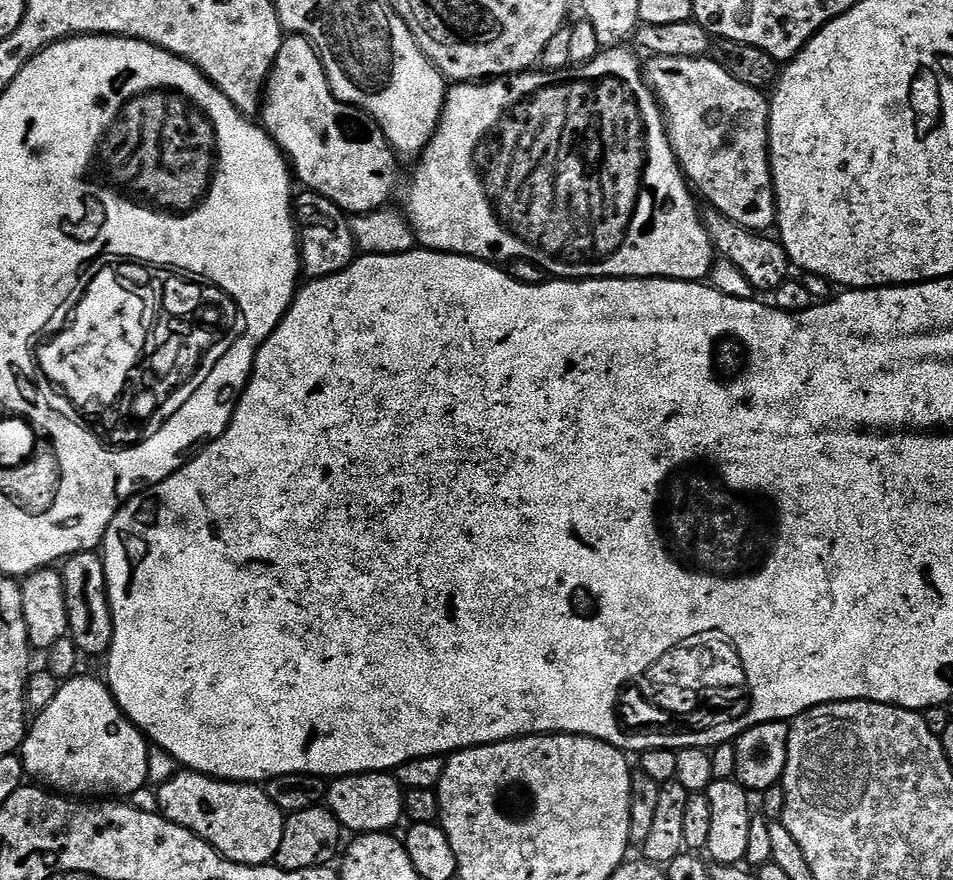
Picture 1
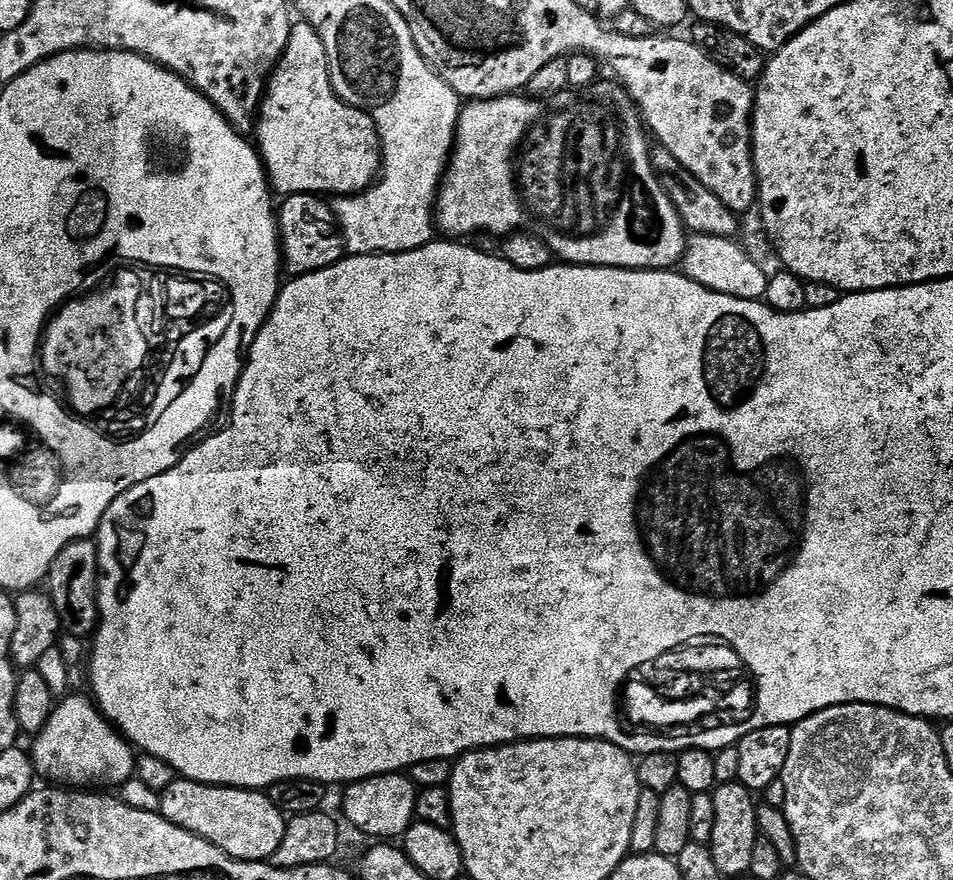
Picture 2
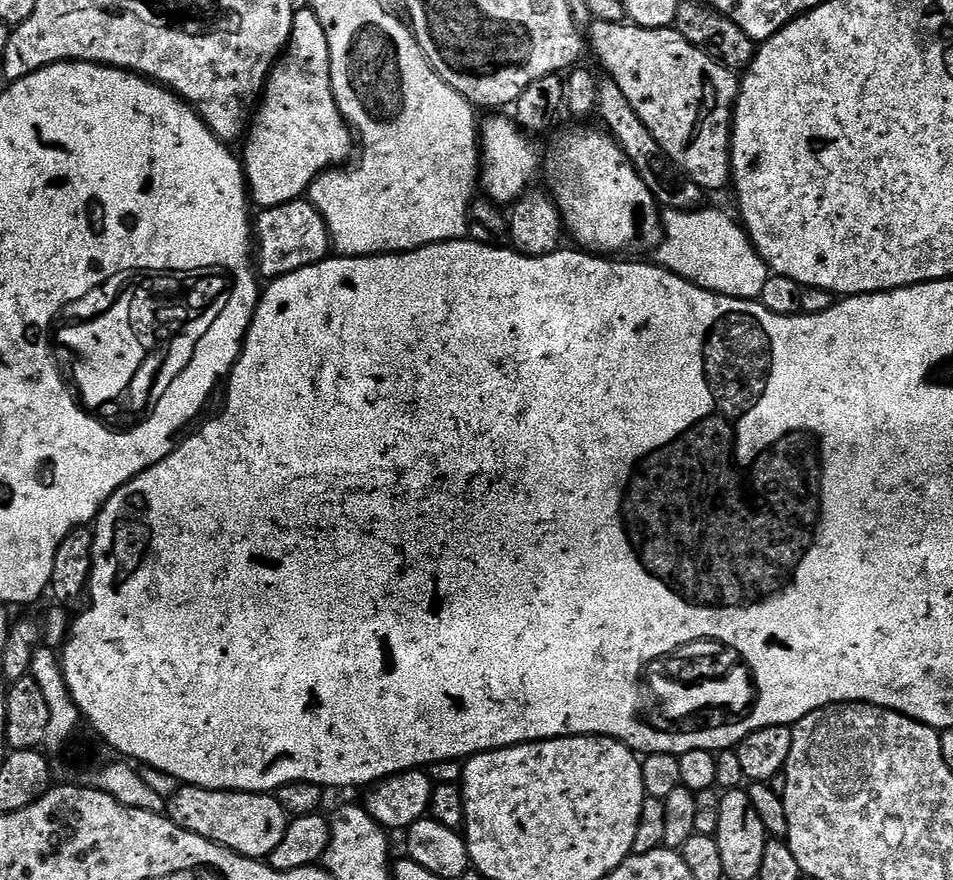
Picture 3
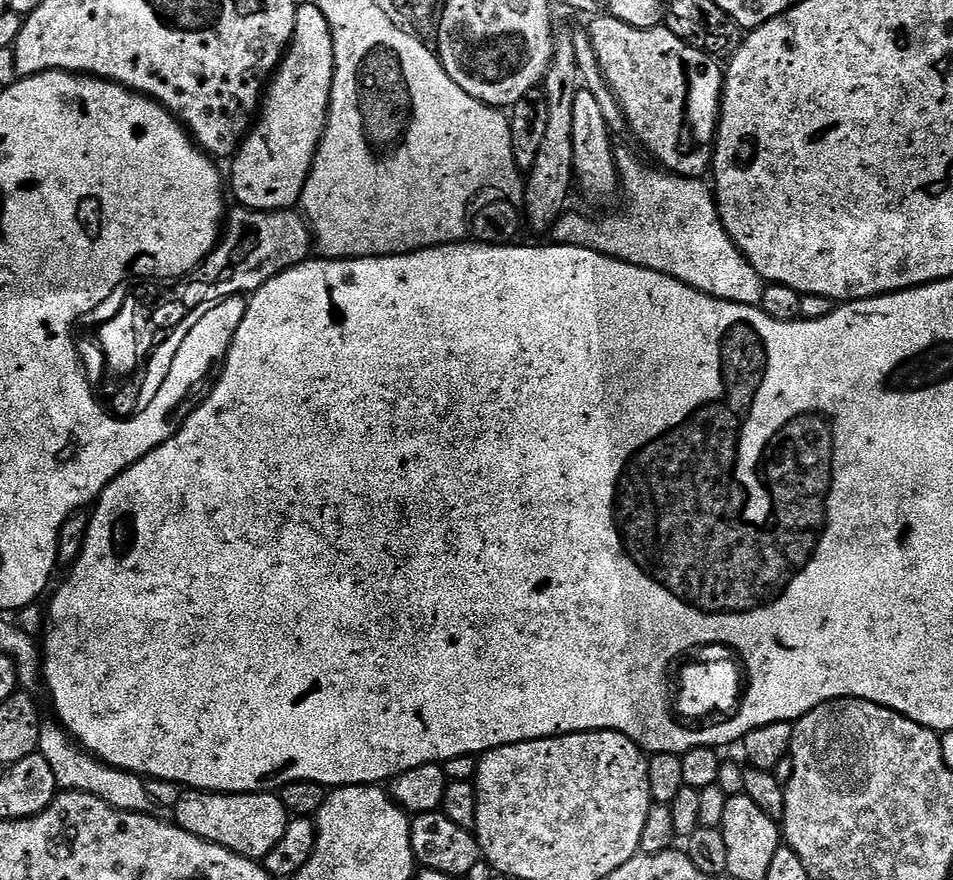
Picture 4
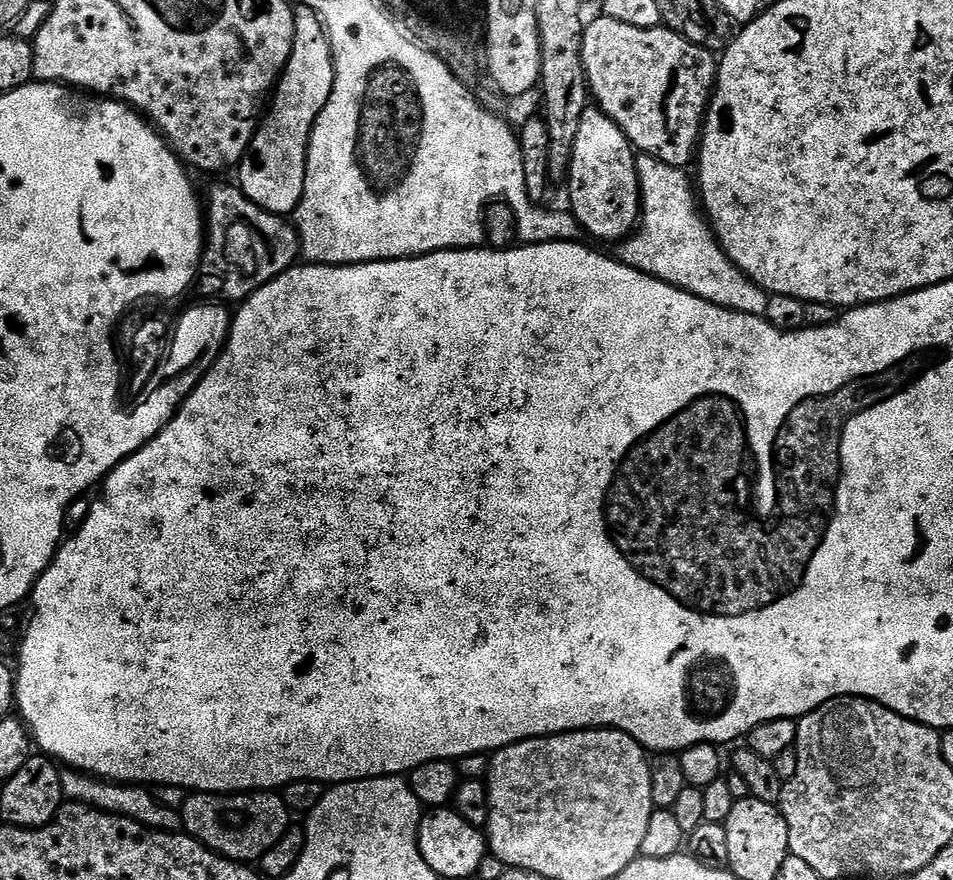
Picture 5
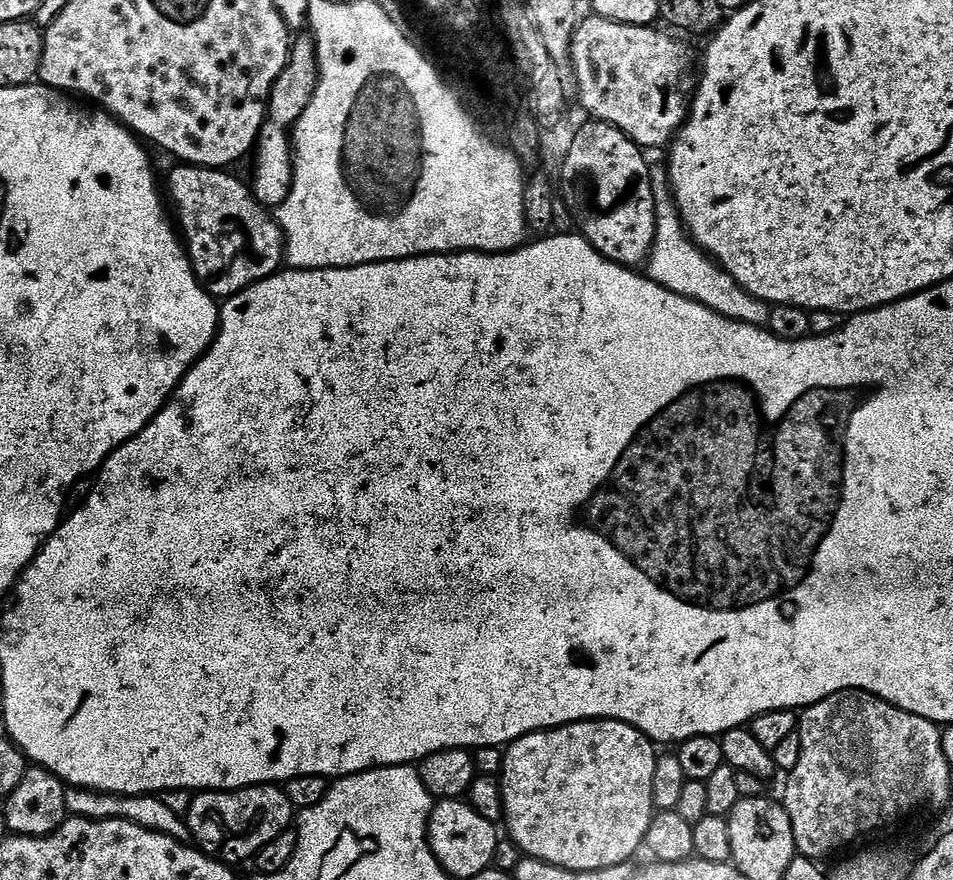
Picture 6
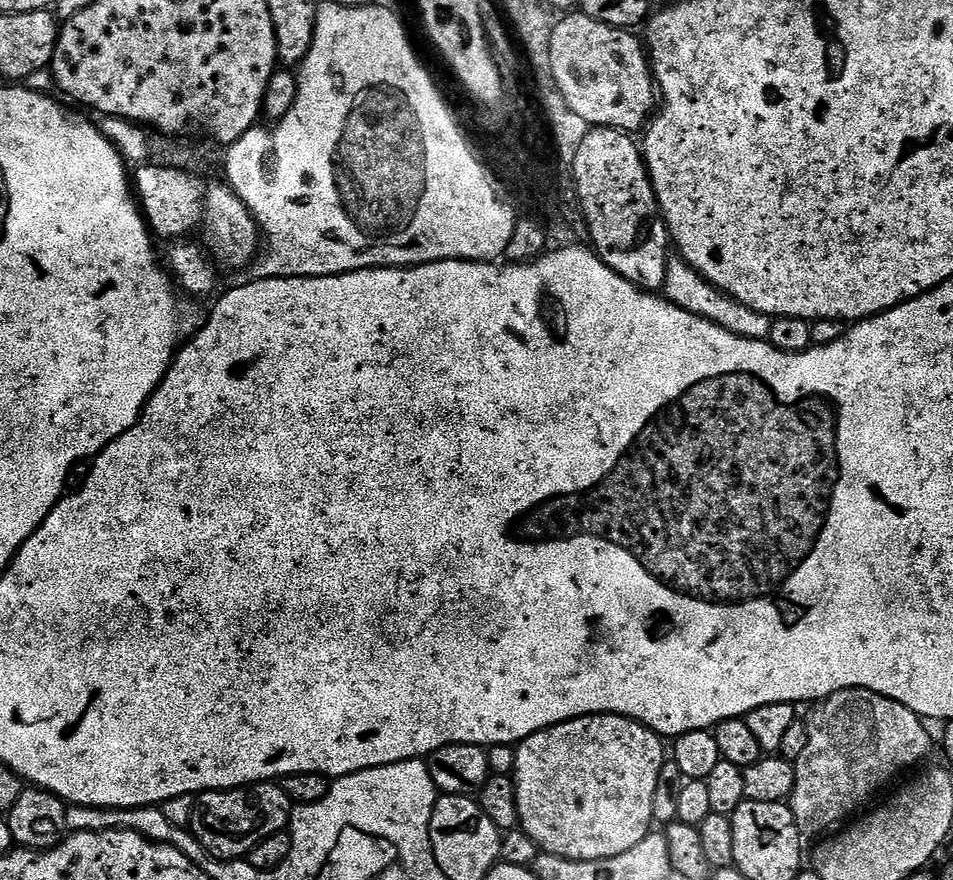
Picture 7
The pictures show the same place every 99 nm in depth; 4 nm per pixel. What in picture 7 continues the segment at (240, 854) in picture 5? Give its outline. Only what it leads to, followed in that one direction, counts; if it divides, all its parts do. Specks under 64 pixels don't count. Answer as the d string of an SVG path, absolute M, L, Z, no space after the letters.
M276 782L246 784L242 788L220 788L217 792L202 792L196 796L190 831L213 860L227 862L247 857L258 842L289 827L293 802Z

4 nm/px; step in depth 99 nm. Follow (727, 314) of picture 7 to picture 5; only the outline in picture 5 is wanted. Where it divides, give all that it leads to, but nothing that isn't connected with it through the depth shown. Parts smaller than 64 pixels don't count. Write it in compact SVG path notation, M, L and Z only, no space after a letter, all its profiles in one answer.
M644 156L640 191L642 219L636 231L619 245L620 263L692 292L711 304L742 314L763 316L769 293L758 287L724 252L702 211L693 177L683 168Z

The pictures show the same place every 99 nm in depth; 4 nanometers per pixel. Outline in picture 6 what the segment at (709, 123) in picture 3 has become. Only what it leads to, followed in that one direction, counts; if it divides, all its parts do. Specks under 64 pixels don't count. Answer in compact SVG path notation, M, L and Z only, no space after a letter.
M595 14L589 15L589 20L583 21L582 26L577 27L573 34L572 40L572 60L571 66L573 74L576 78L576 91L578 93L578 101L589 112L589 117L592 120L603 120L605 124L612 124L618 130L622 130L627 136L639 144L641 149L649 150L648 148L664 148L667 149L672 141L676 139L676 133L684 126L684 121L687 120L690 111L690 96L689 93L684 93L688 88L688 71L692 68L692 60L688 57L688 52L675 40L672 36L667 36L664 32L655 32L655 27L649 26L626 26L618 22L610 22L603 20Z

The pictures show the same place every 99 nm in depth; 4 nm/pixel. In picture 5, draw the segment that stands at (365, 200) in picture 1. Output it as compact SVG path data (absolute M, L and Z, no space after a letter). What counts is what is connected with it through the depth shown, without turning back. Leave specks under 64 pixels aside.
M297 7L294 11L294 38L288 64L270 96L270 107L261 119L248 152L238 165L238 187L258 206L279 216L295 213L306 182L308 143L318 114L334 90L332 47L324 22L313 8Z

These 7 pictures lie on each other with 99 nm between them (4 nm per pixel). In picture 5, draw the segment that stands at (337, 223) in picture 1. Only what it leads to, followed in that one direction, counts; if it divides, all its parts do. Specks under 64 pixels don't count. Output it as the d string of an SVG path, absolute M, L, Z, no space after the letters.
M235 183L213 186L212 193L206 196L206 239L203 259L198 269L198 281L200 280L200 288L205 292L205 297L215 298L220 302L243 301L257 292L263 284L269 284L275 276L280 276L287 268L293 267L301 256L300 234L288 216L268 212L262 206L250 202L250 198L246 198L246 194Z

